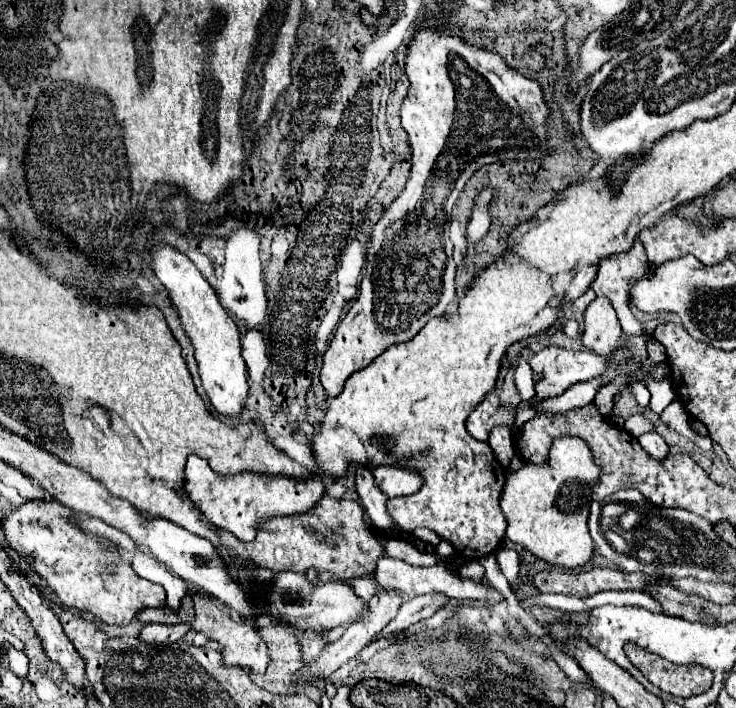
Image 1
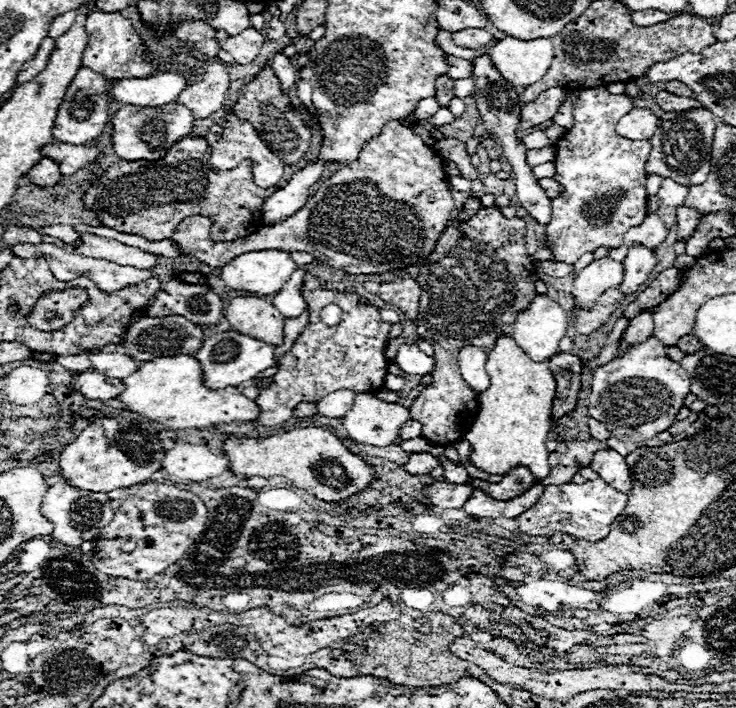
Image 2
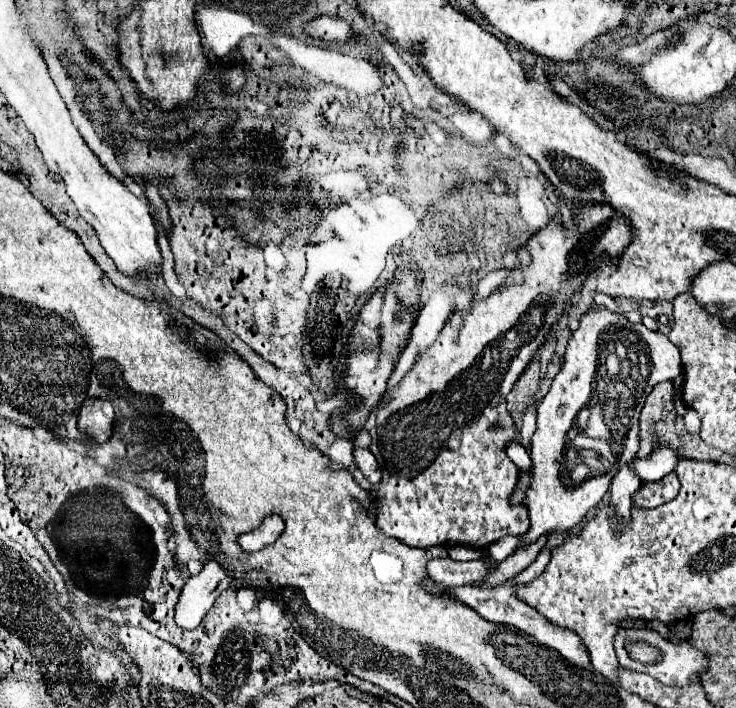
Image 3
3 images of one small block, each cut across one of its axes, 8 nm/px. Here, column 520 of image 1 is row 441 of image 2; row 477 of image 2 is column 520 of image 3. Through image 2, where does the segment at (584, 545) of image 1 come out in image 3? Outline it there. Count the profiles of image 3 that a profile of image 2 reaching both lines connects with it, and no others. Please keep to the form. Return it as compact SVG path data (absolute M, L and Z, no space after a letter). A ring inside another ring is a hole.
M592 308L580 318L580 328L572 334L562 370L556 374L548 394L538 404L536 412L536 432L532 436L532 468L530 468L530 486L526 490L524 506L528 508L530 516L530 528L528 532L520 536L504 536L496 544L488 548L488 556L496 562L506 560L510 554L514 554L516 548L528 546L536 542L540 536L548 534L564 534L570 532L574 526L578 526L590 508L598 506L604 498L612 476L636 454L638 446L634 448L622 448L624 452L612 452L612 456L588 456L588 452L580 452L580 448L568 448L568 432L576 422L576 416L580 408L586 408L588 400L592 398L592 384L596 384L596 364L598 360L628 360L628 348L640 348L638 356L648 356L648 362L644 364L644 398L650 394L654 384L666 382L670 378L678 378L682 374L680 366L680 354L678 348L670 342L670 338L662 332L652 332L644 324L630 324L622 316L616 316L610 310L598 310ZM578 464L584 464L590 468L590 476L574 478L574 470Z

